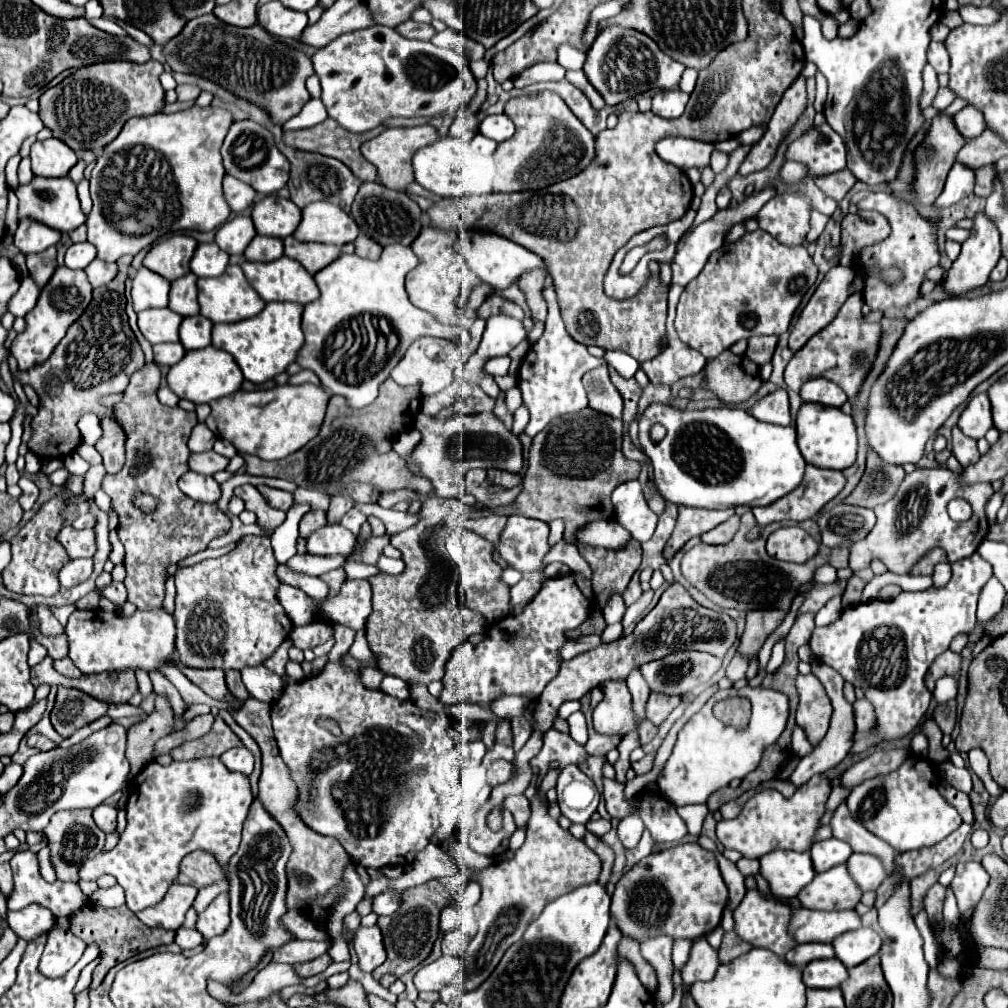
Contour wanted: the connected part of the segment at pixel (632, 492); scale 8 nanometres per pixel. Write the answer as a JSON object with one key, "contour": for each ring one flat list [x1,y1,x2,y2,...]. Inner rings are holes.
{"contour":[[637,481,621,483,611,493,611,503,615,508,615,520,627,529,633,539,647,541,651,539,657,527,657,515,649,509,643,489]]}

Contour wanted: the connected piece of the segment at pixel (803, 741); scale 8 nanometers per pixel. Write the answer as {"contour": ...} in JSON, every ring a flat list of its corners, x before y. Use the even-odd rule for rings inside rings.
{"contour":[[799,725,793,729,791,739,791,750,799,758,809,754,811,749,813,749,813,745,809,743,809,739,805,737,805,731,803,731]]}

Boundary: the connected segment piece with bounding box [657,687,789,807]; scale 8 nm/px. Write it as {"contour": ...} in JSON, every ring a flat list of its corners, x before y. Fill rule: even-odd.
{"contour":[[743,687,739,691,733,691,733,689,717,691,705,703,705,707,697,715,693,715,685,723,685,727,679,731,673,753,657,781,659,789,665,791,665,795,669,795,673,803,677,803,677,807,689,805,689,803,705,803,713,791,729,785,733,779,743,779,747,773,751,773,759,765,763,751,769,745,773,745,783,733,787,717,789,717,789,703,785,695,777,691,765,691,761,687,757,689],[731,695,751,699,753,713,745,729,733,729,731,725,725,725,713,715,713,705]]}

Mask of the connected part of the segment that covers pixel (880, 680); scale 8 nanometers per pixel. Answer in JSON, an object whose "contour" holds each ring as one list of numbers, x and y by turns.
{"contour":[[973,553,971,557,965,557,957,563,953,563,953,577,941,589,929,587,919,593,903,591,897,599,891,599,891,601,875,599,869,603,859,603,857,607,845,609,841,613,841,617,837,621,833,621,831,625,817,627,813,631,809,645,815,653,815,657,819,661,823,661,825,665,833,667,845,681,859,687,863,691,865,699,875,709,875,725,873,725,871,733,861,739,855,739,853,747,849,749,849,755,865,753,869,749,883,745,883,743,901,739,917,729,917,725,925,717,929,703,931,703,931,693,925,687,925,673,931,667,931,663,935,661,935,657,949,649,953,637,957,637,959,633,969,635,975,629,975,625,977,625,977,619,975,619,977,597,979,597,981,587,991,577,991,573,993,573,991,565,987,561,983,561,979,557,979,553]]}

